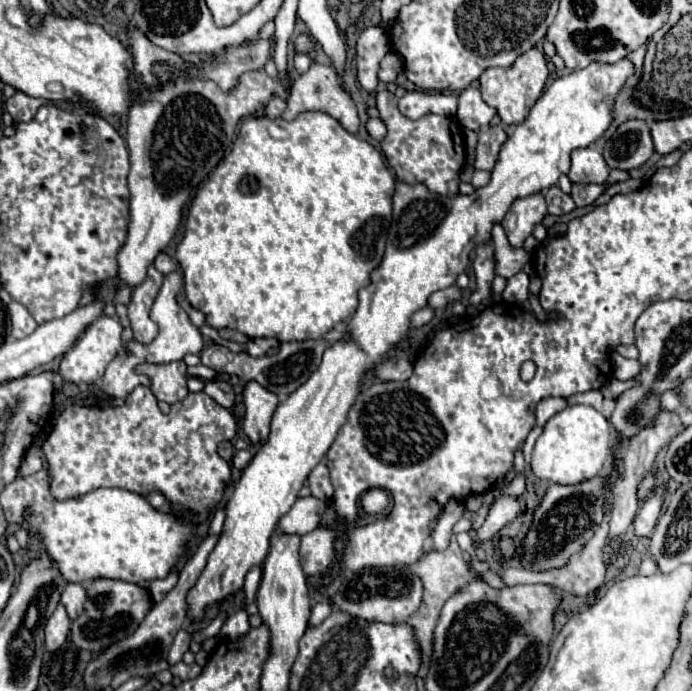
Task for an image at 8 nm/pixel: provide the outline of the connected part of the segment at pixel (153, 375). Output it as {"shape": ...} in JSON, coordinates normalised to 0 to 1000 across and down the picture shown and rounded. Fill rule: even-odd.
{"shape":[[[266,521],[243,524],[243,527],[199,527],[194,533],[199,541],[211,541],[217,547],[220,570],[243,585],[260,582],[272,572],[270,528]]]}

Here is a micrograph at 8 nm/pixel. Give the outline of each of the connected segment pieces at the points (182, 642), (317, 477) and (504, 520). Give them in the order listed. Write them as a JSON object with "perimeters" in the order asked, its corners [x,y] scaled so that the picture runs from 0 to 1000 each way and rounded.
{"perimeters":[[[[263,909],[263,912],[254,918],[254,923],[251,923],[249,935],[246,935],[243,961],[257,961],[257,958],[263,955],[263,946],[266,946],[272,938],[275,938],[275,918]]],[[[462,669],[445,689],[445,698],[448,698],[448,709],[451,709],[451,718],[454,721],[462,721],[462,724],[480,724],[480,700],[477,700],[477,686],[474,686],[474,677],[468,669]]],[[[725,718],[705,741],[702,755],[688,767],[688,779],[694,787],[699,787],[702,781],[708,781],[723,764],[728,764],[731,758],[737,758],[746,744],[751,738],[751,726],[743,718]]]]}

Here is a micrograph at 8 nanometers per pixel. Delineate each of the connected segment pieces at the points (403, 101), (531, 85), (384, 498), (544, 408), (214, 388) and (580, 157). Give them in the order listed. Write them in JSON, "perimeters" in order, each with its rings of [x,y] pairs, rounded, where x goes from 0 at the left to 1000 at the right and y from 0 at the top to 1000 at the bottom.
{"perimeters":[[[[590,130],[575,148],[578,162],[592,174],[604,174],[616,165],[636,165],[636,168],[656,171],[659,151],[662,145],[656,136],[642,136],[642,133],[621,136],[610,130]]],[[[769,69],[760,78],[754,78],[737,98],[705,98],[694,110],[694,133],[697,133],[699,148],[720,162],[728,179],[754,179],[766,156],[783,139],[789,116],[792,116],[789,84],[777,69]]],[[[538,706],[523,718],[523,738],[529,744],[546,744],[561,732],[561,715],[549,706]]],[[[786,576],[775,588],[775,616],[786,616],[792,611],[792,605],[798,605],[803,596],[815,593],[818,588],[821,588],[818,576]]],[[[303,550],[303,553],[298,553],[295,567],[298,567],[303,576],[309,576],[318,588],[324,588],[324,590],[332,590],[332,588],[338,585],[338,564],[335,564],[335,559],[332,559],[329,553],[324,553],[324,550]]],[[[838,214],[827,220],[827,243],[821,258],[832,266],[873,266],[882,252],[870,223],[858,214]]]]}

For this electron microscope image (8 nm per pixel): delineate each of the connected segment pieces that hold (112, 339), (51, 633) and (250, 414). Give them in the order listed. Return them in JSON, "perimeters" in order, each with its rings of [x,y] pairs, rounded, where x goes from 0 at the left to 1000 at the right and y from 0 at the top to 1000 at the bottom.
{"perimeters":[[[[145,457],[124,480],[121,486],[113,492],[113,498],[95,509],[87,521],[87,533],[84,541],[95,550],[95,553],[107,553],[107,556],[136,556],[139,550],[145,550],[150,544],[153,530],[159,527],[159,521],[171,512],[173,507],[173,483],[176,483],[176,472],[168,460],[159,457]]],[[[84,874],[66,903],[66,938],[69,941],[84,941],[95,929],[101,903],[104,903],[104,897],[98,894],[95,880],[90,874]]],[[[358,553],[350,567],[355,602],[353,602],[353,625],[364,637],[367,645],[376,645],[384,640],[390,628],[390,608],[402,588],[402,573],[373,553]]]]}

